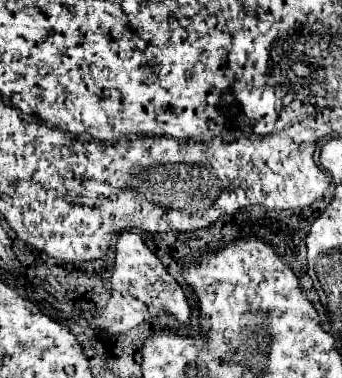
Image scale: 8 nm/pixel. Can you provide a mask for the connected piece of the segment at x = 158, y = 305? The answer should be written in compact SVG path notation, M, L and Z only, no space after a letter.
M123 232L119 236L115 246L115 268L113 268L111 283L109 302L103 308L95 310L93 314L85 316L92 328L109 334L123 334L145 320L153 320L161 312L169 312L179 322L189 324L191 312L181 286L175 282L173 276L169 276L161 260L145 246L139 234Z

